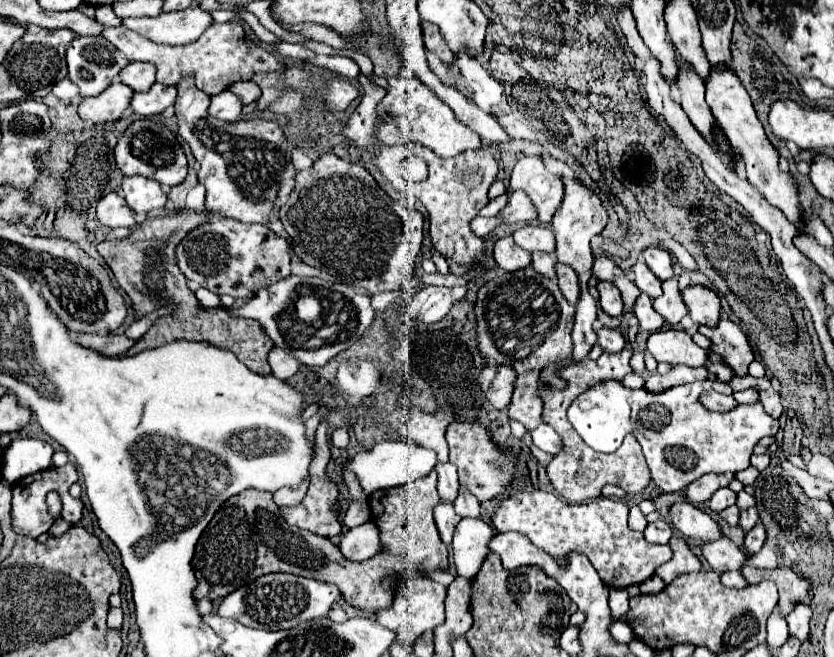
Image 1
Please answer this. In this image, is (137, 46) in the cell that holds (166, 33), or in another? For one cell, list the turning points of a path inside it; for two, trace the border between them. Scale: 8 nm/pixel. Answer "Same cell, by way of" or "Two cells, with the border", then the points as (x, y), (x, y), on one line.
Two cells, with the border (122, 25), (130, 30), (139, 32), (143, 37), (149, 38), (158, 44), (185, 46), (200, 38), (213, 21)

